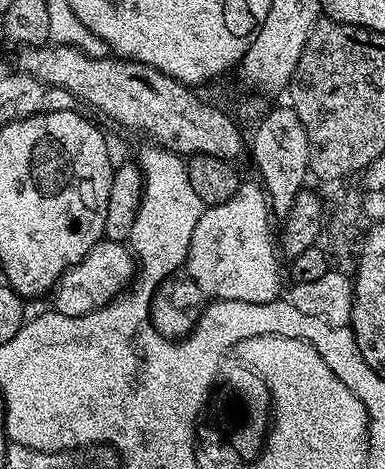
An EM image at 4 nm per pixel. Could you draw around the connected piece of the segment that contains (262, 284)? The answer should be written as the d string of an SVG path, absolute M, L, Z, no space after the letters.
M240 181L237 192L225 200L225 204L206 207L193 228L193 240L189 240L189 252L181 265L159 285L159 291L151 300L151 323L161 332L161 336L182 340L190 334L195 322L203 314L204 308L212 302L241 300L249 304L269 304L280 297L285 274L279 271L280 255L277 253L277 238L271 235L272 211L269 209L267 191L258 181Z

